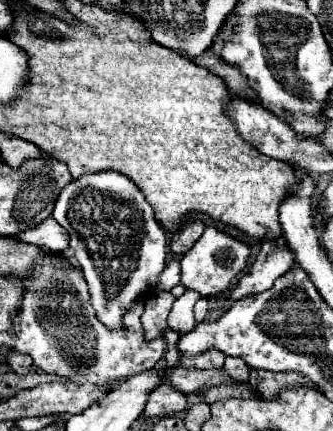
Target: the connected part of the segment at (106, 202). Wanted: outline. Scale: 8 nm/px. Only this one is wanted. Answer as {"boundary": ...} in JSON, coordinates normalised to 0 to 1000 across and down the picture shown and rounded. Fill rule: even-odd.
{"boundary":[[[345,397],[297,406],[249,406],[249,415],[225,415],[219,425],[207,425],[165,471],[159,503],[183,527],[207,536],[213,578],[267,661],[273,708],[291,726],[291,740],[327,768],[357,768],[369,759],[369,731],[417,694],[423,675],[465,671],[471,647],[495,624],[508,587],[495,531],[465,513],[447,471],[435,466],[429,448],[405,434],[405,425],[393,425],[387,415],[375,415],[375,406],[357,406]]]}

